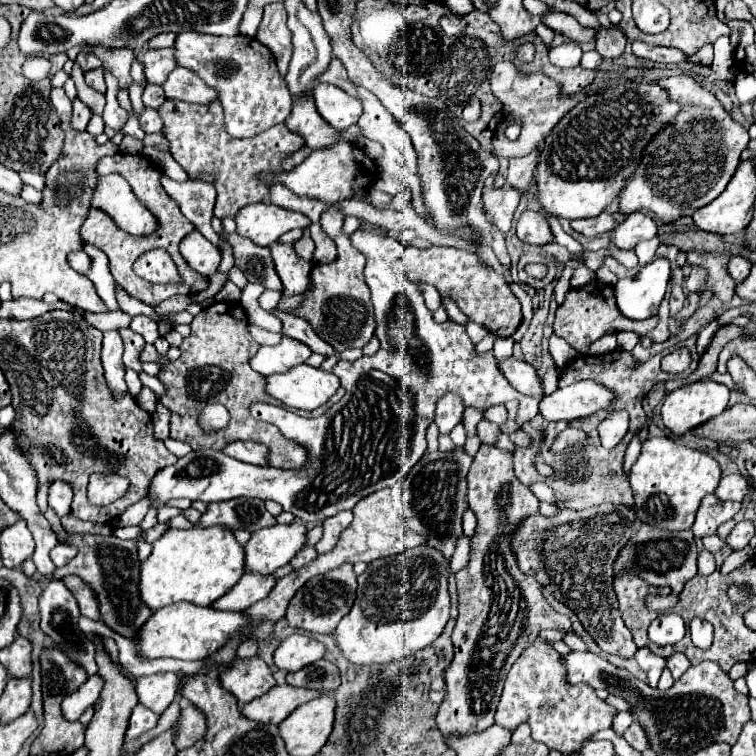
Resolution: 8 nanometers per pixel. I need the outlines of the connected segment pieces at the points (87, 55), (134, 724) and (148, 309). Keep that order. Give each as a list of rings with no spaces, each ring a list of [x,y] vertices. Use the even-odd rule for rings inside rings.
[[[81,52],[75,62],[81,66],[83,72],[89,72],[89,70],[95,70],[101,66],[101,60],[93,52]]]
[[[137,704],[137,706],[133,708],[131,718],[129,718],[129,728],[127,728],[127,732],[125,732],[125,738],[127,738],[127,740],[133,740],[133,738],[141,736],[143,732],[151,730],[151,728],[157,724],[157,718],[159,718],[159,714],[153,714],[149,708]]]
[[[117,286],[117,302],[119,302],[119,308],[121,308],[123,312],[131,314],[131,316],[143,314],[143,316],[153,318],[155,322],[161,322],[161,316],[155,312],[155,308],[153,308],[153,306],[149,306],[149,304],[145,304],[145,302],[141,302],[141,300],[131,298],[131,296],[129,296],[125,290],[121,290],[119,286]]]

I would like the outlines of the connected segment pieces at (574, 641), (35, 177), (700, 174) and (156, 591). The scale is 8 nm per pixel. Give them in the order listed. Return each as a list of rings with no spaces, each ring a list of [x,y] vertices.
[[[569,630],[567,634],[565,634],[565,638],[563,638],[563,642],[571,648],[573,651],[588,651],[587,645],[573,630]]]
[[[21,172],[21,178],[25,180],[25,184],[37,188],[37,190],[43,190],[45,188],[45,176],[43,174],[37,174],[37,172]]]
[[[671,76],[659,78],[657,84],[669,94],[671,102],[681,106],[681,110],[669,126],[649,142],[649,148],[645,148],[641,166],[629,176],[625,190],[619,194],[619,212],[625,216],[633,212],[651,212],[657,220],[669,224],[691,216],[725,190],[741,162],[741,152],[749,144],[749,134],[731,118],[723,104],[693,78]]]
[[[193,526],[189,530],[167,530],[157,542],[153,542],[149,558],[141,562],[139,594],[151,610],[177,602],[209,606],[239,582],[243,576],[243,564],[243,546],[237,544],[229,528]]]

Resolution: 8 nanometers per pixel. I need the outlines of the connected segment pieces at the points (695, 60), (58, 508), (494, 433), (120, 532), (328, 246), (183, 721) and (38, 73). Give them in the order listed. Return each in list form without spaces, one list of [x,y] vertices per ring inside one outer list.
[[[703,46],[693,58],[687,60],[689,64],[697,64],[697,66],[711,66],[713,62],[713,46]]]
[[[53,482],[49,488],[49,496],[47,496],[47,504],[49,508],[55,510],[55,514],[61,518],[65,514],[69,514],[69,506],[73,500],[73,490],[67,482]]]
[[[481,420],[479,424],[477,424],[477,432],[479,432],[479,438],[483,440],[483,442],[493,442],[499,434],[501,434],[501,430],[499,430],[499,426],[495,426],[493,422],[489,422],[489,420]]]
[[[129,526],[129,528],[117,528],[113,530],[113,536],[123,538],[123,540],[141,540],[143,530],[139,526]]]
[[[311,224],[309,232],[311,232],[311,238],[313,238],[313,242],[315,243],[313,262],[315,264],[333,262],[337,258],[336,244],[323,232],[321,224]]]
[[[187,706],[181,710],[181,716],[175,724],[175,746],[177,750],[193,746],[205,734],[205,716],[201,710]]]
[[[29,56],[23,64],[23,74],[27,74],[29,80],[43,80],[49,76],[51,62],[43,56]]]

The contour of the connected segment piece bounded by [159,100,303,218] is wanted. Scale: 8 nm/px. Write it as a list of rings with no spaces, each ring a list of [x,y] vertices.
[[[165,100],[165,104],[159,108],[159,116],[165,126],[161,134],[169,140],[171,156],[193,178],[205,172],[217,178],[217,198],[213,214],[227,214],[229,218],[235,218],[235,214],[243,206],[261,202],[269,194],[269,188],[257,178],[259,172],[281,172],[281,160],[303,146],[303,138],[289,132],[285,124],[277,124],[253,138],[229,136],[223,124],[223,108],[217,102],[211,102],[209,106],[199,106],[181,100]]]

